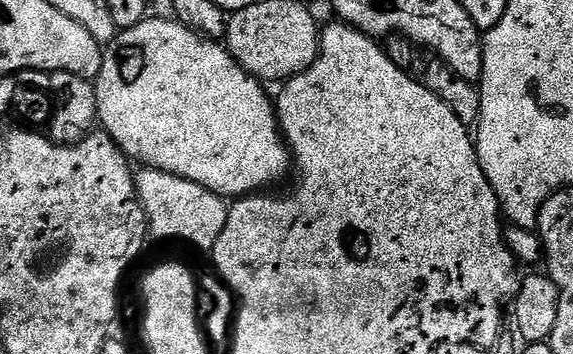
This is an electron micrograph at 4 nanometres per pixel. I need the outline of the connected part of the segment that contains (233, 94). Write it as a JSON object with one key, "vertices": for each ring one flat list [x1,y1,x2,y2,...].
{"vertices":[[148,16,140,24,121,31,102,52,102,67,96,79,98,98,97,121,101,129,121,148,123,154,135,163,151,170,163,170,186,180,192,180,214,194,220,194,227,200,237,200,247,194,257,194,265,191,273,182,278,182,286,173,292,170,292,155,287,147,286,139,278,129,278,116,275,103,266,95,267,87,254,75,249,74,238,61,230,55,221,41,206,38,177,20,154,18]]}

